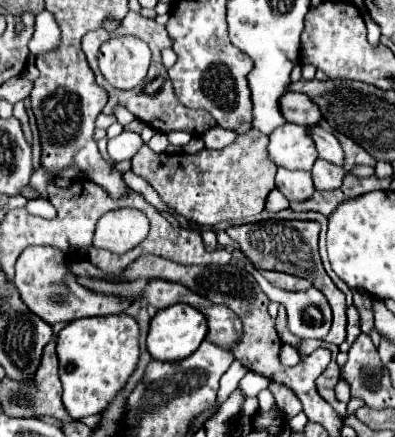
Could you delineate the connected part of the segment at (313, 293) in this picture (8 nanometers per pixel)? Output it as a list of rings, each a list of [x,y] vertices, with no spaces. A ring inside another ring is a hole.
[[[235,250],[233,257],[242,264],[270,301],[284,304],[288,312],[288,330],[298,338],[326,338],[330,324],[332,324],[332,312],[324,298],[324,294],[316,288],[310,288],[306,292],[284,292],[275,286],[268,284],[260,271],[254,268],[253,264],[243,255],[242,251]]]

